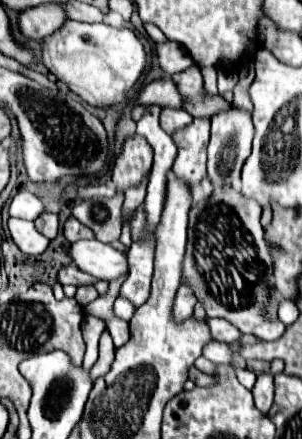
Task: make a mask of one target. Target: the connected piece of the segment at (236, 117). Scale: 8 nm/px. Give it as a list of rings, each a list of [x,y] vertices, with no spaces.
[[[229,109],[227,113],[217,113],[211,119],[211,143],[209,143],[209,159],[207,173],[213,187],[239,187],[241,169],[251,155],[251,139],[253,139],[253,123],[251,115],[239,109]]]

